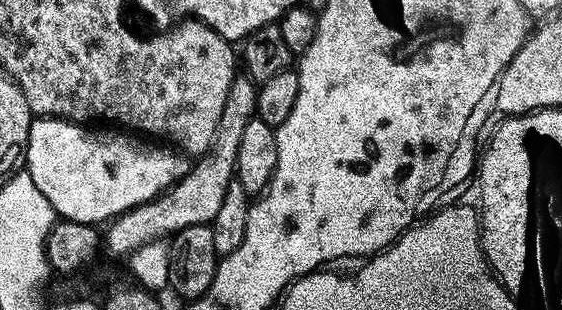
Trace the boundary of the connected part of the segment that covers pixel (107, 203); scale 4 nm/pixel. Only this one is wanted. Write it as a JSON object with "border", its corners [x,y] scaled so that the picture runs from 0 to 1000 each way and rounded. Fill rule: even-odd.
{"border":[[[64,381],[57,390],[57,416],[53,419],[53,458],[50,461],[50,500],[46,506],[46,548],[60,574],[60,600],[68,600],[68,613],[75,613],[75,626],[82,626],[82,652],[89,652],[89,665],[96,665],[101,700],[112,703],[116,713],[132,723],[162,723],[165,729],[190,726],[194,716],[215,700],[222,684],[230,684],[251,658],[263,658],[279,635],[288,635],[295,619],[308,610],[320,584],[336,561],[338,516],[336,506],[322,497],[319,487],[308,484],[299,471],[278,471],[285,477],[262,477],[256,465],[240,465],[237,442],[228,432],[214,432],[221,439],[198,439],[192,426],[164,426],[162,410],[148,400],[126,400],[123,387],[94,387],[91,381]]]}

